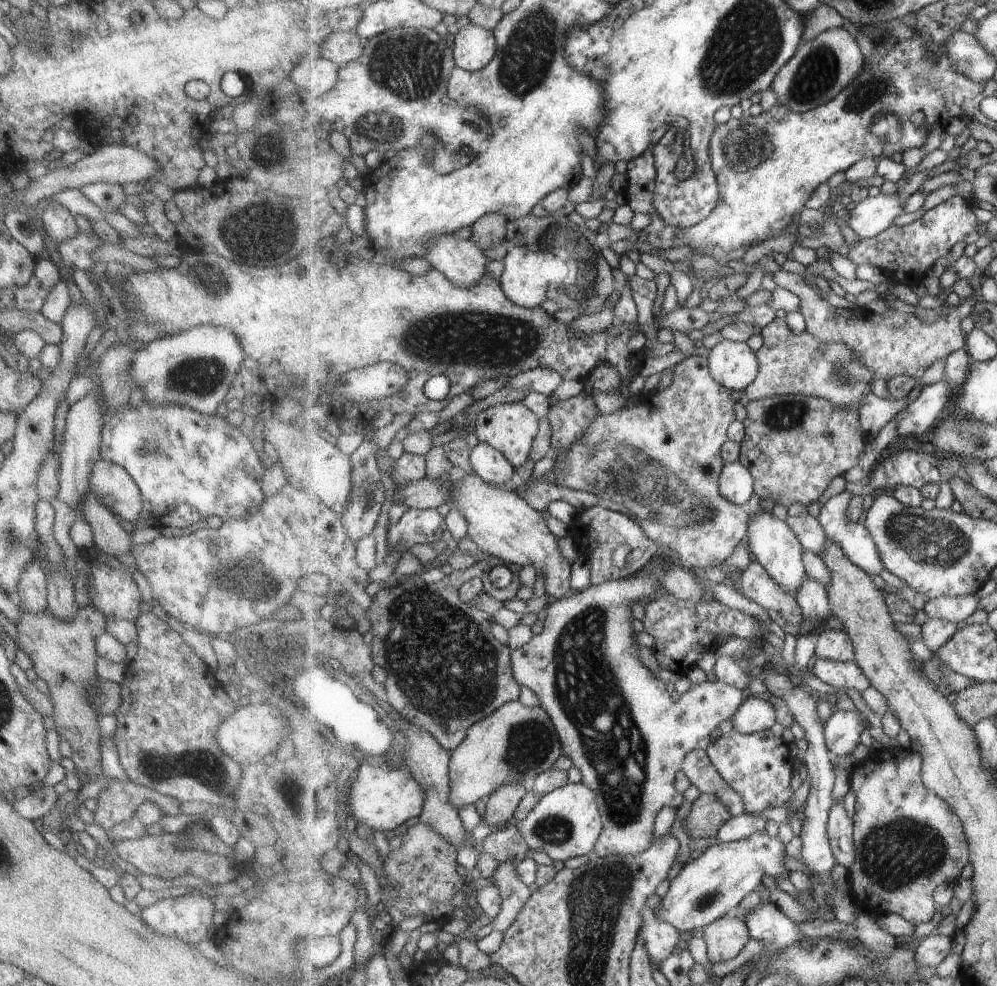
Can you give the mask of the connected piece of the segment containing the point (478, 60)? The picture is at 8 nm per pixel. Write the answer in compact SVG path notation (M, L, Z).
M471 22L455 35L452 49L457 66L475 72L489 65L496 57L498 44L492 30Z

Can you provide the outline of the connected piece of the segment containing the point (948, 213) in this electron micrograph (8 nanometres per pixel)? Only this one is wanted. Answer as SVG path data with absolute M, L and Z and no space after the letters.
M954 195L906 226L891 225L873 238L860 239L854 247L849 247L848 257L856 265L877 266L895 284L919 286L923 284L927 270L933 268L937 260L947 256L955 244L959 242L963 242L965 246L974 244L980 237L979 228L981 228L981 221L971 210L970 199L965 198L964 195Z

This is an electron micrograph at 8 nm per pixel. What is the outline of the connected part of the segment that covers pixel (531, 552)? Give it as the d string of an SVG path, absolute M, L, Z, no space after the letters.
M453 468L437 479L450 482L452 502L470 522L469 536L478 548L489 555L501 558L512 565L522 567L532 564L544 579L545 594L562 599L572 593L571 562L564 557L560 539L549 530L545 518L515 491L485 482L475 474L469 476Z

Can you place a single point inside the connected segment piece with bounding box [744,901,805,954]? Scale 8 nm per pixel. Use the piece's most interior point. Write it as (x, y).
(767, 923)

